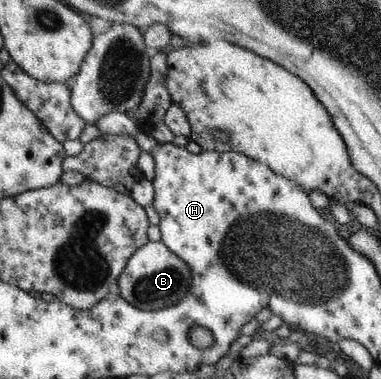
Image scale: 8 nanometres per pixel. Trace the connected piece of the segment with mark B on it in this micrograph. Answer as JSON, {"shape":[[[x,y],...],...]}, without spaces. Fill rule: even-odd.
{"shape":[[[162,240],[149,241],[132,256],[120,276],[119,295],[143,311],[157,311],[180,303],[190,290],[192,282],[193,274],[185,260],[182,260]]]}

